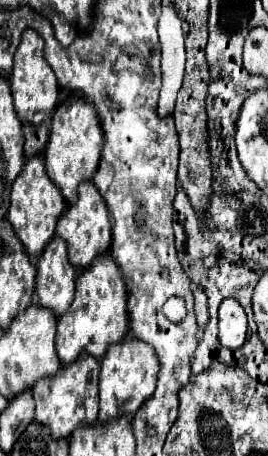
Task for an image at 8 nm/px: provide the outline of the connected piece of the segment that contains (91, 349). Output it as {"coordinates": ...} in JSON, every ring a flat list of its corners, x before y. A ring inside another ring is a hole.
{"coordinates":[[99,255,93,263,77,277,75,299,71,307,57,317,57,355,67,365,73,363,79,353,87,351,89,355,101,359,111,343,121,341,129,331,129,313,127,313,127,287,121,279,121,271,113,257]]}

